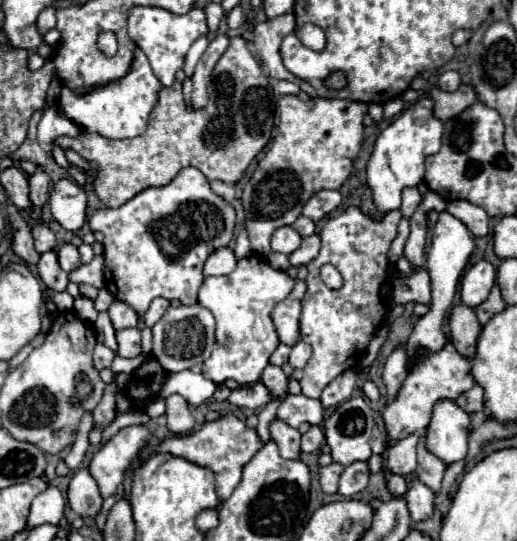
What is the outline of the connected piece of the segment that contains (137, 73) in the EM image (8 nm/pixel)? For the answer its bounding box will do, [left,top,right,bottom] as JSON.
[59,51,160,139]

